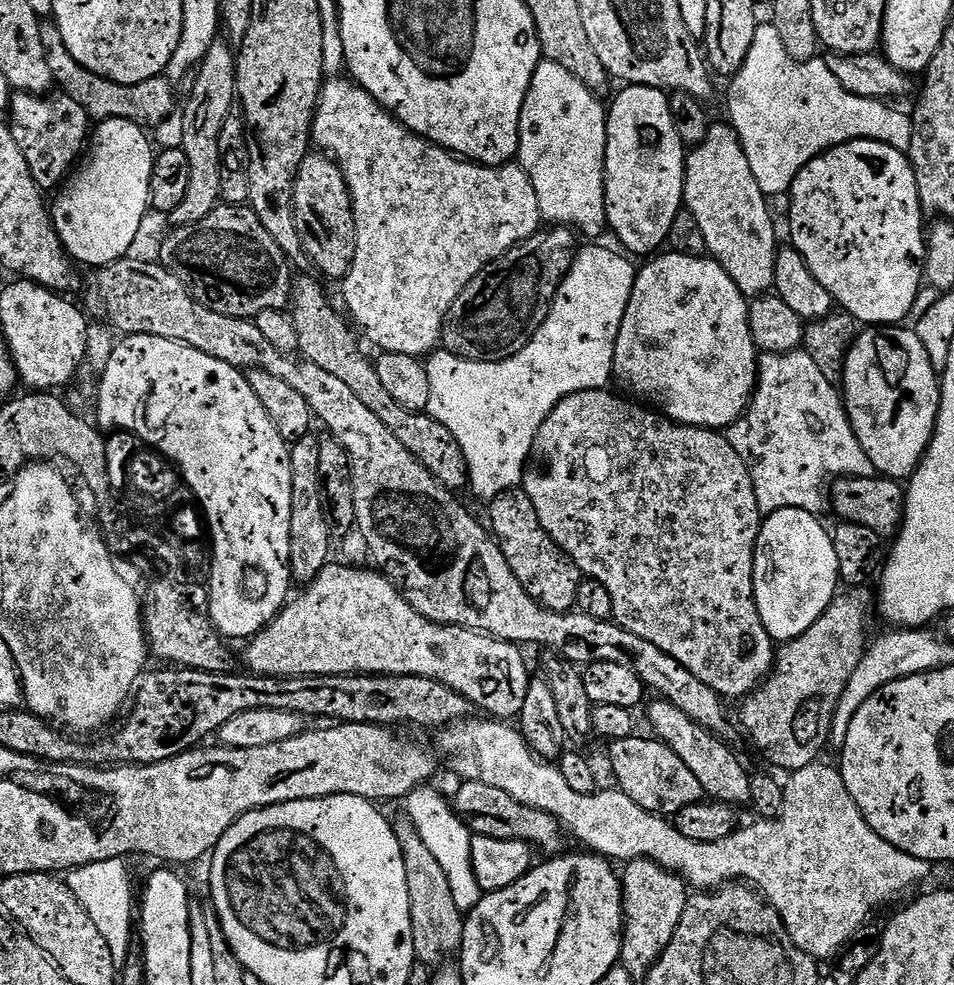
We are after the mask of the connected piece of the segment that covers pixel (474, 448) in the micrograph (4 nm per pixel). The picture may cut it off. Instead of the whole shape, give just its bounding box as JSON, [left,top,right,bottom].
[426,247,638,502]

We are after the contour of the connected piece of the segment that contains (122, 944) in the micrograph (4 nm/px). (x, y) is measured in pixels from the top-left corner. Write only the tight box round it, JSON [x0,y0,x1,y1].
[66,860,134,966]

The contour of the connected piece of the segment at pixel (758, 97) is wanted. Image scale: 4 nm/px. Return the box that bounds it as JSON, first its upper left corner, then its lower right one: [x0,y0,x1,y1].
[728,22,912,198]

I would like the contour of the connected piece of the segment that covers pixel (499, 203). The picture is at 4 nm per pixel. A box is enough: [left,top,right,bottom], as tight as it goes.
[312,78,542,357]

